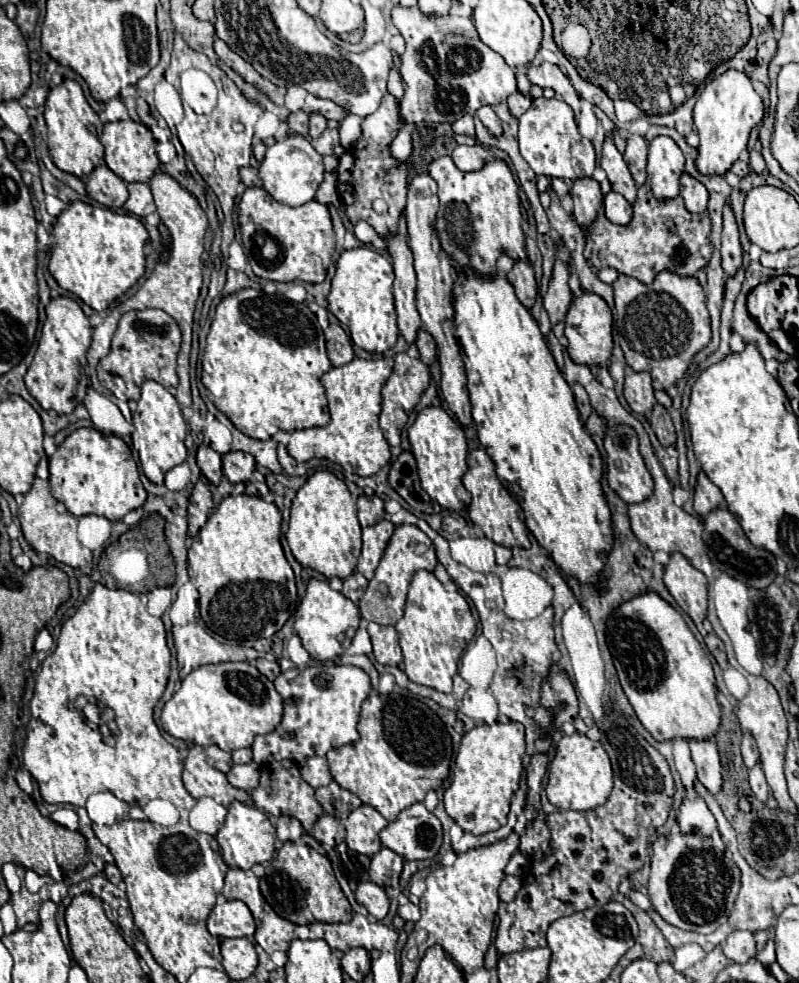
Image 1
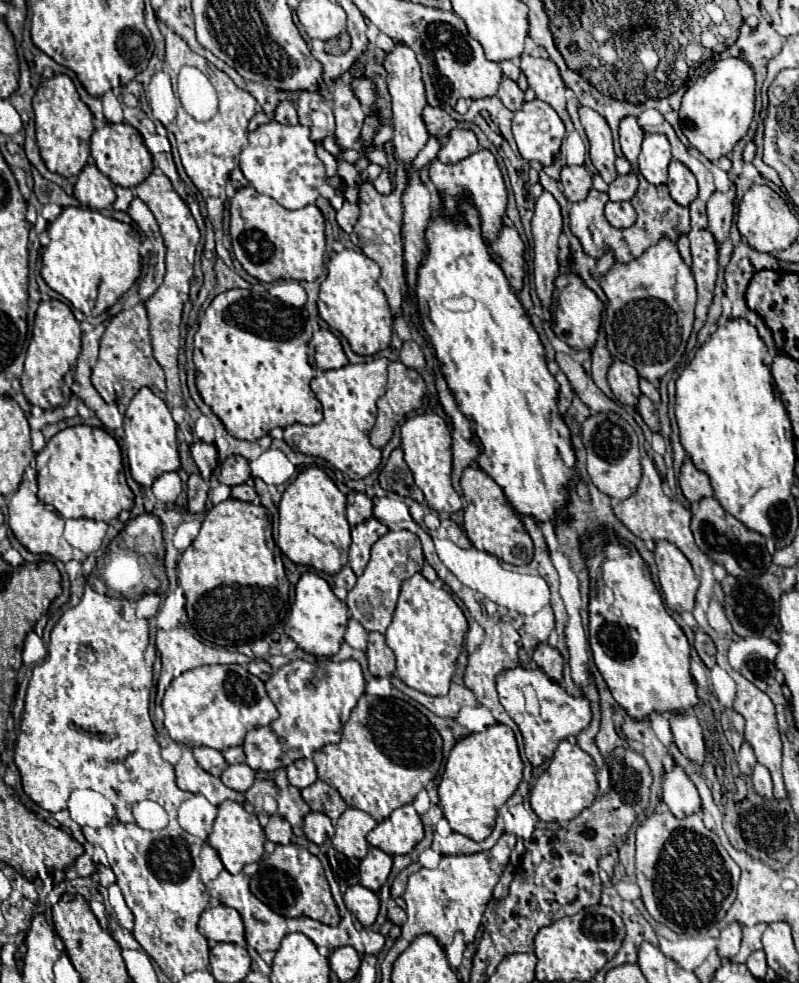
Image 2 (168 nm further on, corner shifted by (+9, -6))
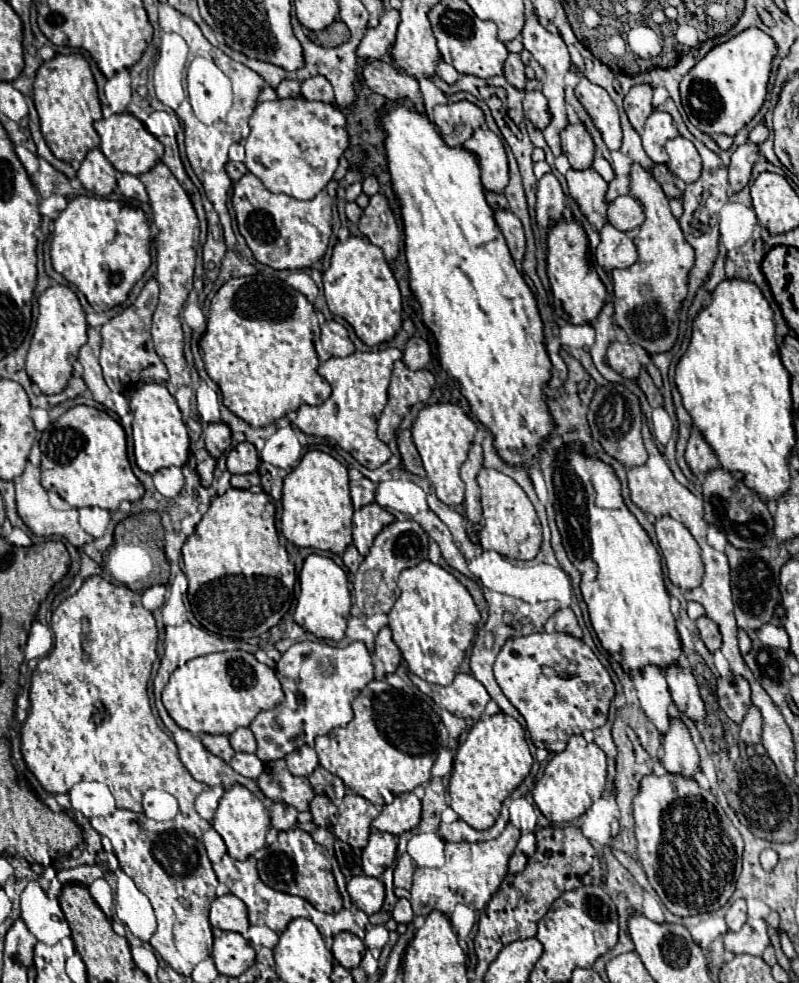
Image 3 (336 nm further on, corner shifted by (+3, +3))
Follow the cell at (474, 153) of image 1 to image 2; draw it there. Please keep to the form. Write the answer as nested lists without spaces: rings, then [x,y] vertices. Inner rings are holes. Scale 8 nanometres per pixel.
[[[454,129],[452,135],[448,135],[446,143],[442,145],[438,159],[446,165],[452,165],[452,163],[466,159],[468,155],[472,155],[476,151],[480,151],[476,135],[472,131],[466,131],[466,129]]]

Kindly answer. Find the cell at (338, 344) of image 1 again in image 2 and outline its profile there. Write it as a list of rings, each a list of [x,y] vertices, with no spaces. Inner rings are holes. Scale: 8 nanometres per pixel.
[[[318,329],[314,333],[314,347],[316,347],[316,367],[320,371],[326,369],[340,369],[348,363],[340,339],[330,329]]]

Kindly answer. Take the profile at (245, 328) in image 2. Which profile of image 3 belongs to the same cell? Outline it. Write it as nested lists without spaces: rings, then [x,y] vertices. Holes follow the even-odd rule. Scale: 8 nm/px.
[[[242,276],[228,280],[212,298],[208,312],[208,328],[200,340],[200,353],[210,378],[220,386],[224,404],[234,410],[250,426],[268,426],[270,422],[298,410],[302,404],[322,404],[332,388],[318,374],[318,356],[314,340],[320,339],[320,324],[316,312],[304,294],[290,288],[280,278]]]

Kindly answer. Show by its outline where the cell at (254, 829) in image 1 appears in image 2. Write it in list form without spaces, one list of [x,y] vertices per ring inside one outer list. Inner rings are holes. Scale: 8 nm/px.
[[[224,801],[218,805],[218,817],[216,817],[214,829],[206,841],[210,847],[214,847],[214,851],[222,859],[226,871],[230,871],[232,875],[240,873],[244,865],[260,861],[260,857],[264,855],[264,829],[260,827],[256,815],[248,813],[236,801]]]

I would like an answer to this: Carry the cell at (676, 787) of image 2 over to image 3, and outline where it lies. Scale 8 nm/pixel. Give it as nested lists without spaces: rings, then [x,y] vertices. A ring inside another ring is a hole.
[[[680,718],[670,720],[668,732],[662,736],[662,750],[664,750],[662,764],[666,766],[668,772],[686,774],[688,778],[694,776],[700,758],[688,728]]]

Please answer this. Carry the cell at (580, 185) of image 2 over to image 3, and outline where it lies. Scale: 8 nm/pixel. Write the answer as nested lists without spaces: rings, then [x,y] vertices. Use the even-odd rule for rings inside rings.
[[[582,122],[568,124],[560,132],[560,138],[562,138],[562,152],[566,152],[572,168],[586,170],[586,166],[592,166],[594,142]]]

